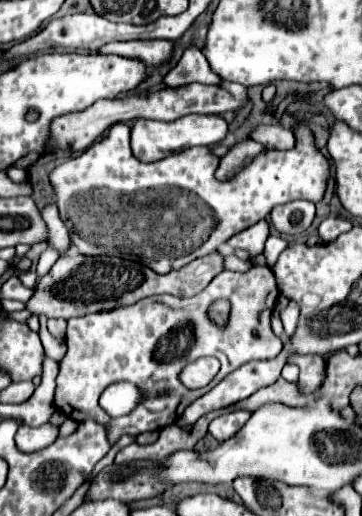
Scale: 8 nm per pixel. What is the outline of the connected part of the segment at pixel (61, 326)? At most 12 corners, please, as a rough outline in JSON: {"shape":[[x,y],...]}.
{"shape":[[48,319],[52,337],[64,339],[66,321]]}

